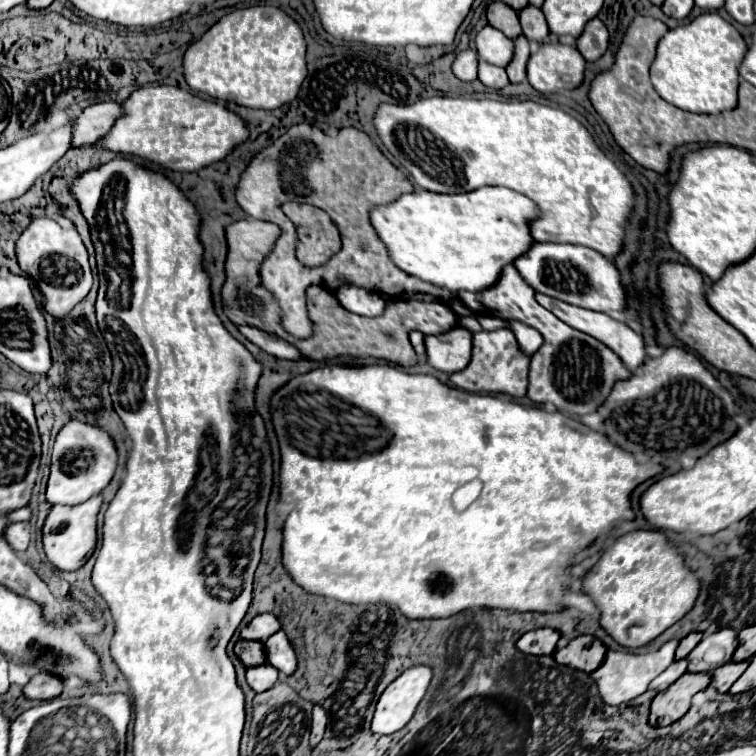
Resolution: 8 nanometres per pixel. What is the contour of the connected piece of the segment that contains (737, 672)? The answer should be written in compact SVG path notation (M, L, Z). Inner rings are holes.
M742 661L742 663L726 663L720 669L716 669L712 673L712 685L716 687L718 693L728 693L728 689L734 685L734 681L746 671L750 663Z

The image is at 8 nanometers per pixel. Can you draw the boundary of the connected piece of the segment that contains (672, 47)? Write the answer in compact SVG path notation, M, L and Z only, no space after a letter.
M704 13L692 23L670 29L658 43L650 75L652 85L668 103L690 113L732 111L738 103L738 63L744 61L748 43L718 13Z

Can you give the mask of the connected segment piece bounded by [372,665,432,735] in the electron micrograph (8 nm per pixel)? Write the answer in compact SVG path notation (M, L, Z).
M412 665L398 679L394 679L376 705L372 731L376 735L400 731L412 719L418 703L426 695L430 679L432 667L428 665Z

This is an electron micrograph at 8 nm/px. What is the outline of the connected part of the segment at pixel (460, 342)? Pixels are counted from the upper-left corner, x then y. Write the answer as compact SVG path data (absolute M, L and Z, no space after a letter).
M454 327L440 335L426 337L428 363L444 373L462 371L472 357L472 331L466 327Z

